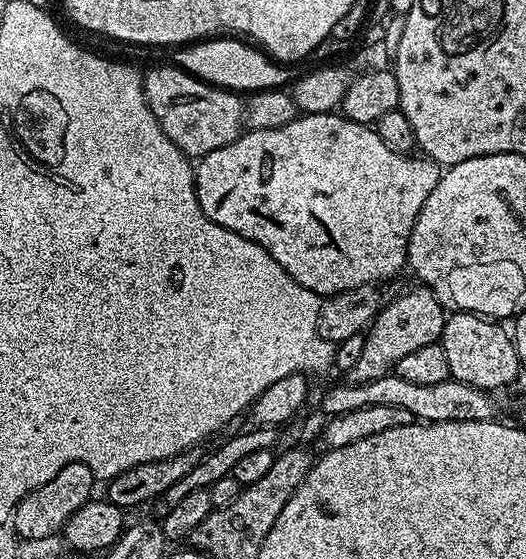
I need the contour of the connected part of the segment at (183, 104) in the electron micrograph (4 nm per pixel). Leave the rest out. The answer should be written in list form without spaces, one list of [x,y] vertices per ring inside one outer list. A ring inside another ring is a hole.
[[[178,66],[145,72],[143,93],[161,130],[189,158],[202,158],[213,150],[221,150],[244,131],[245,104],[234,91],[199,80]]]

